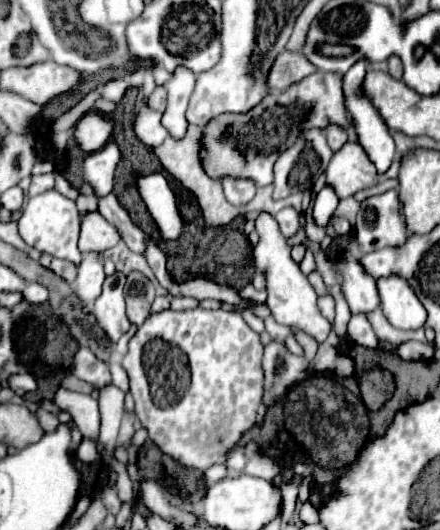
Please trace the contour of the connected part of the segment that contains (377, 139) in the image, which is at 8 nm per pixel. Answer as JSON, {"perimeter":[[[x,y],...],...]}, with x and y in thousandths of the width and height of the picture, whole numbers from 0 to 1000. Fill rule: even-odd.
{"perimeter":[[[820,113],[816,121],[807,121],[784,143],[780,143],[780,174],[789,181],[789,208],[798,211],[798,223],[807,230],[807,245],[811,245],[811,257],[816,257],[816,272],[825,275],[825,283],[834,287],[834,294],[852,306],[861,328],[870,328],[893,298],[898,298],[898,272],[893,272],[893,260],[889,260],[889,249],[880,242],[880,234],[870,230],[870,223],[861,219],[861,211],[848,204],[848,196],[816,174],[820,166],[820,155],[825,155],[825,143],[834,136],[834,113]]]}

